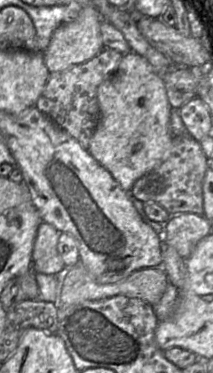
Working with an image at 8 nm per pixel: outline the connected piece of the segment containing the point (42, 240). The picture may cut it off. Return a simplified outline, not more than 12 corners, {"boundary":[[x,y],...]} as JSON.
{"boundary":[[39,225],[32,252],[34,273],[68,269],[57,249],[61,233]]}

